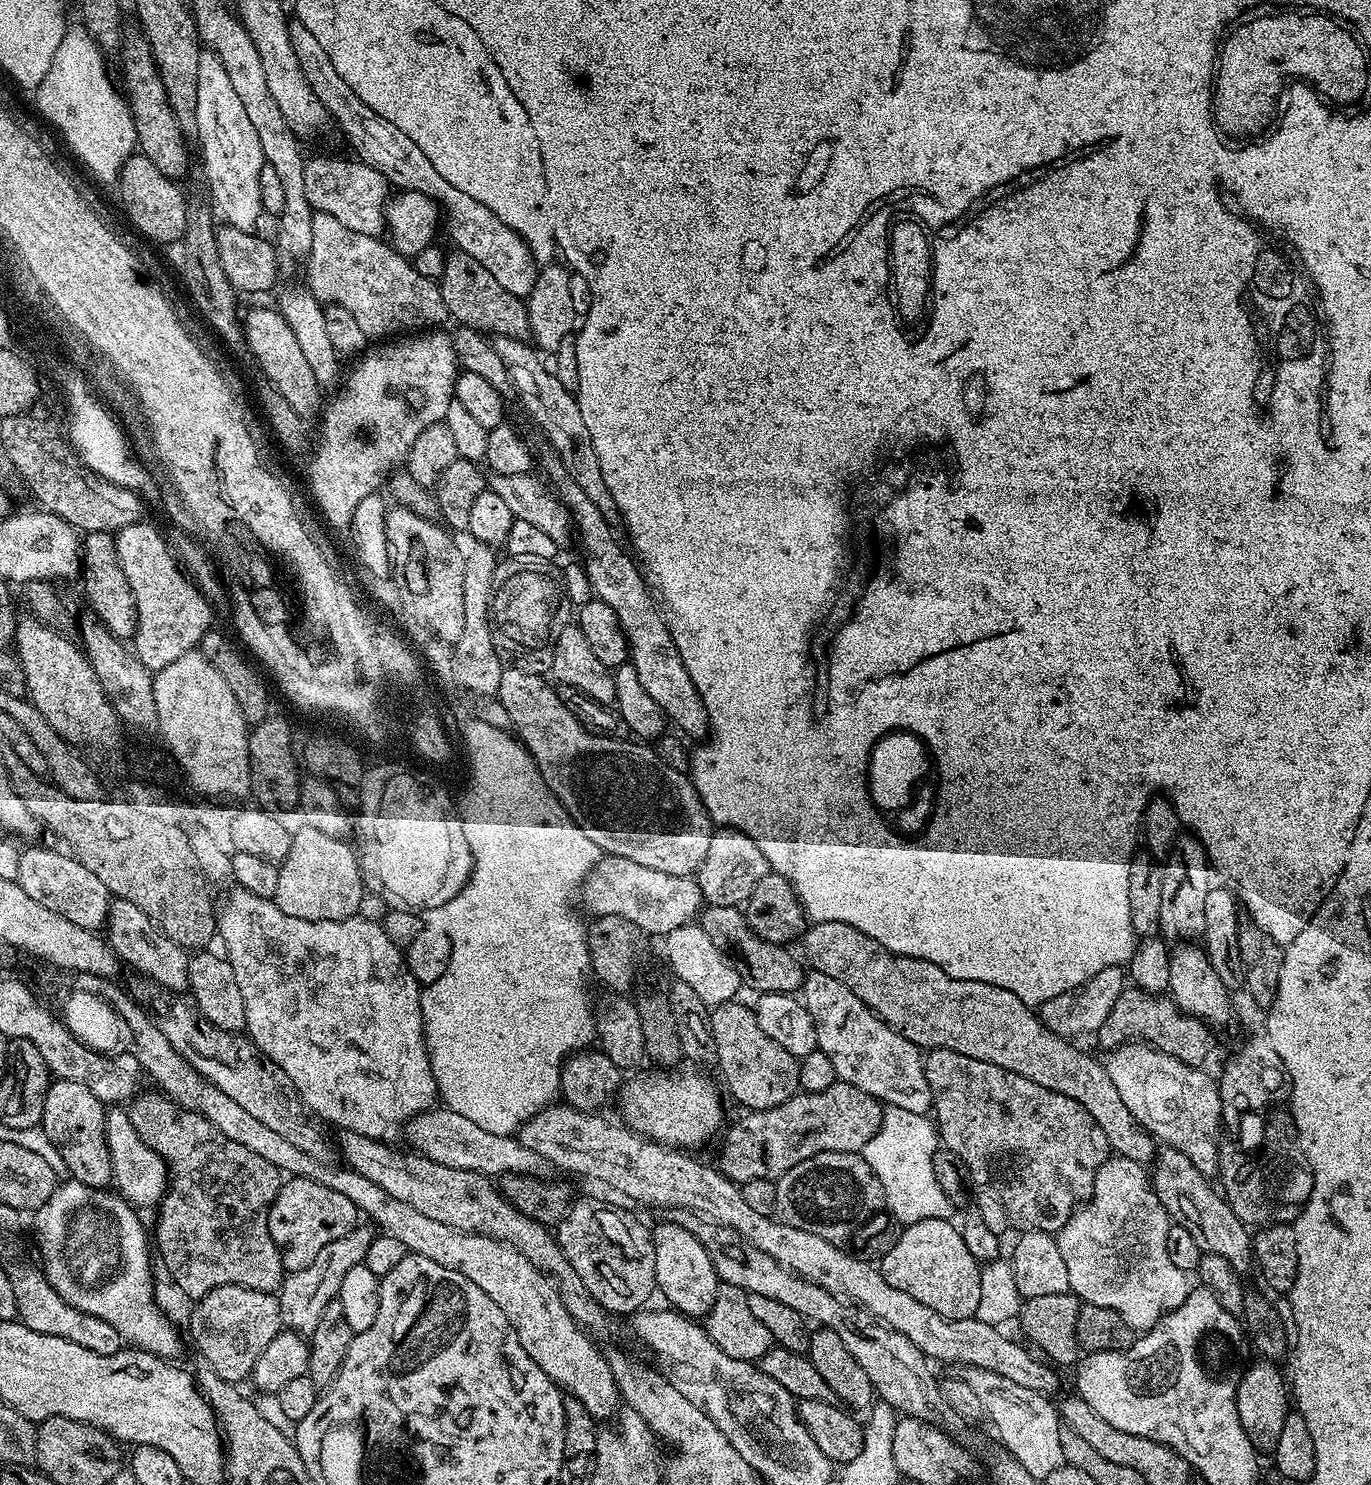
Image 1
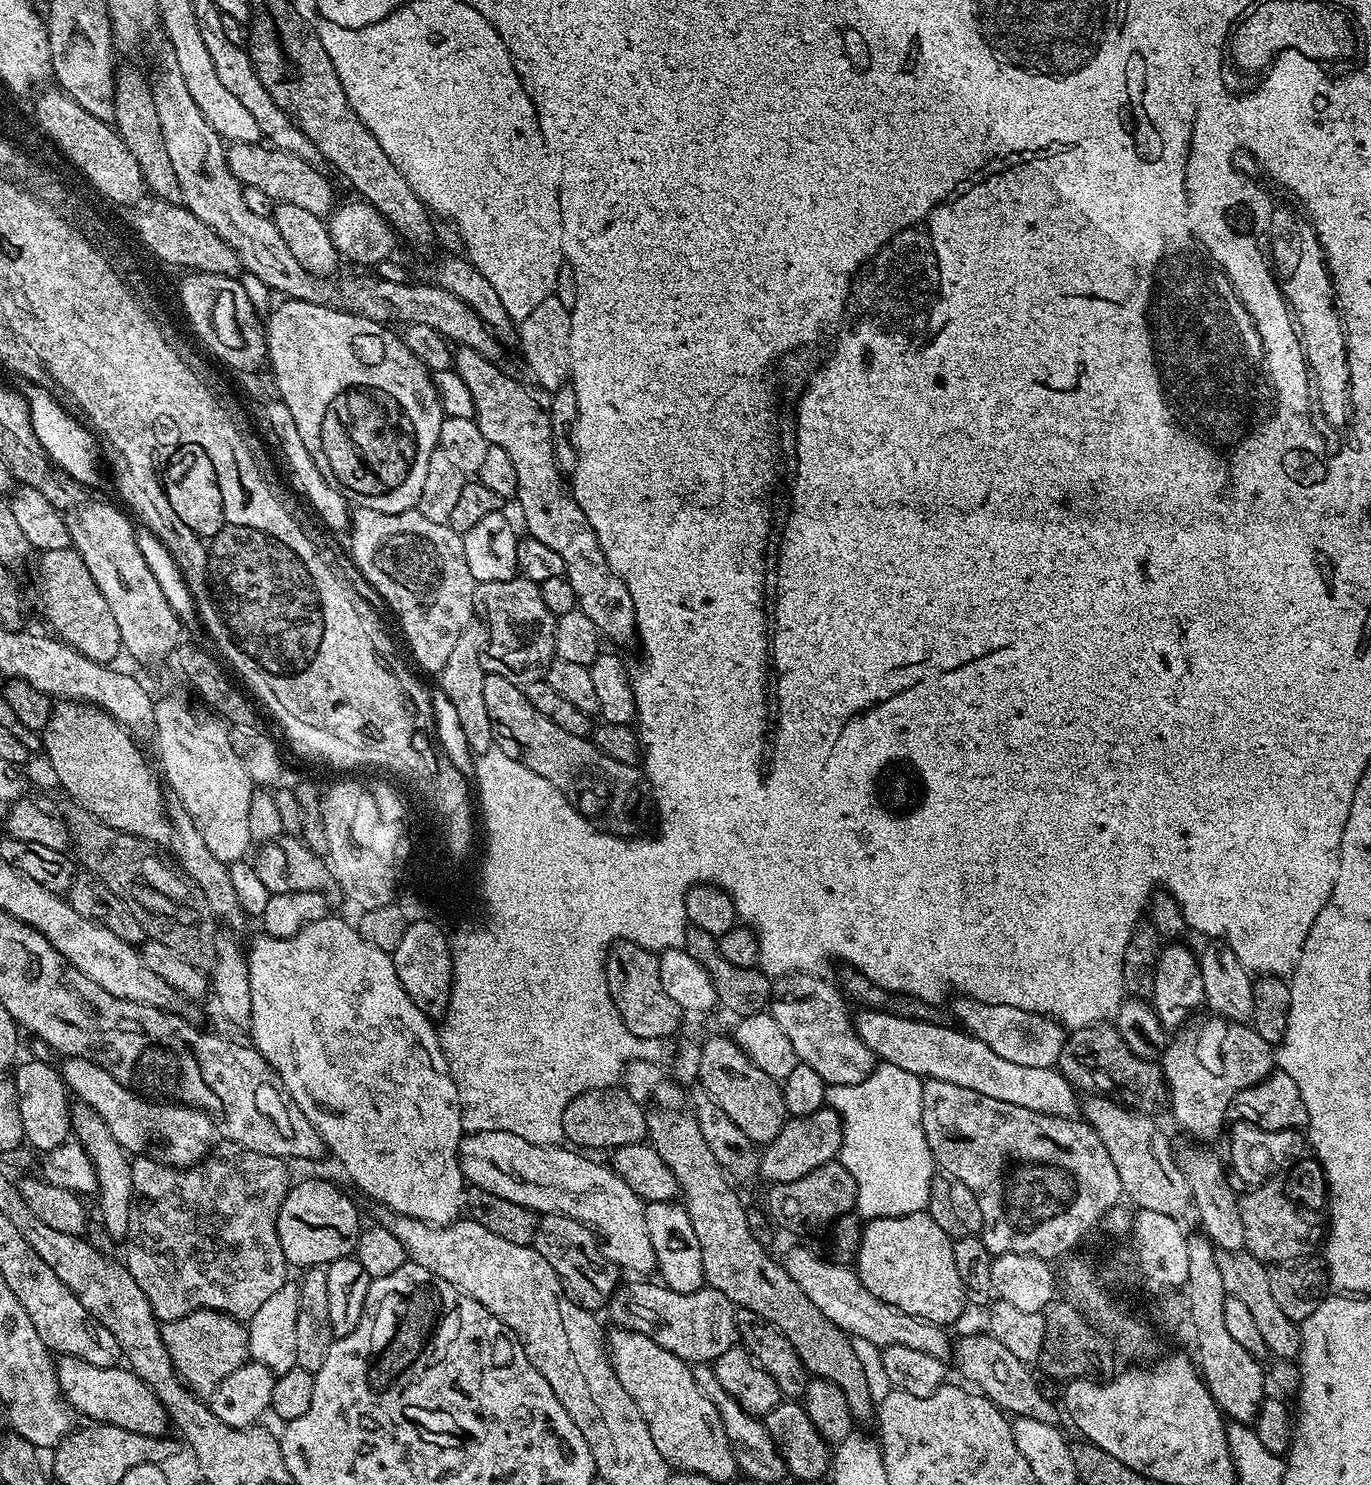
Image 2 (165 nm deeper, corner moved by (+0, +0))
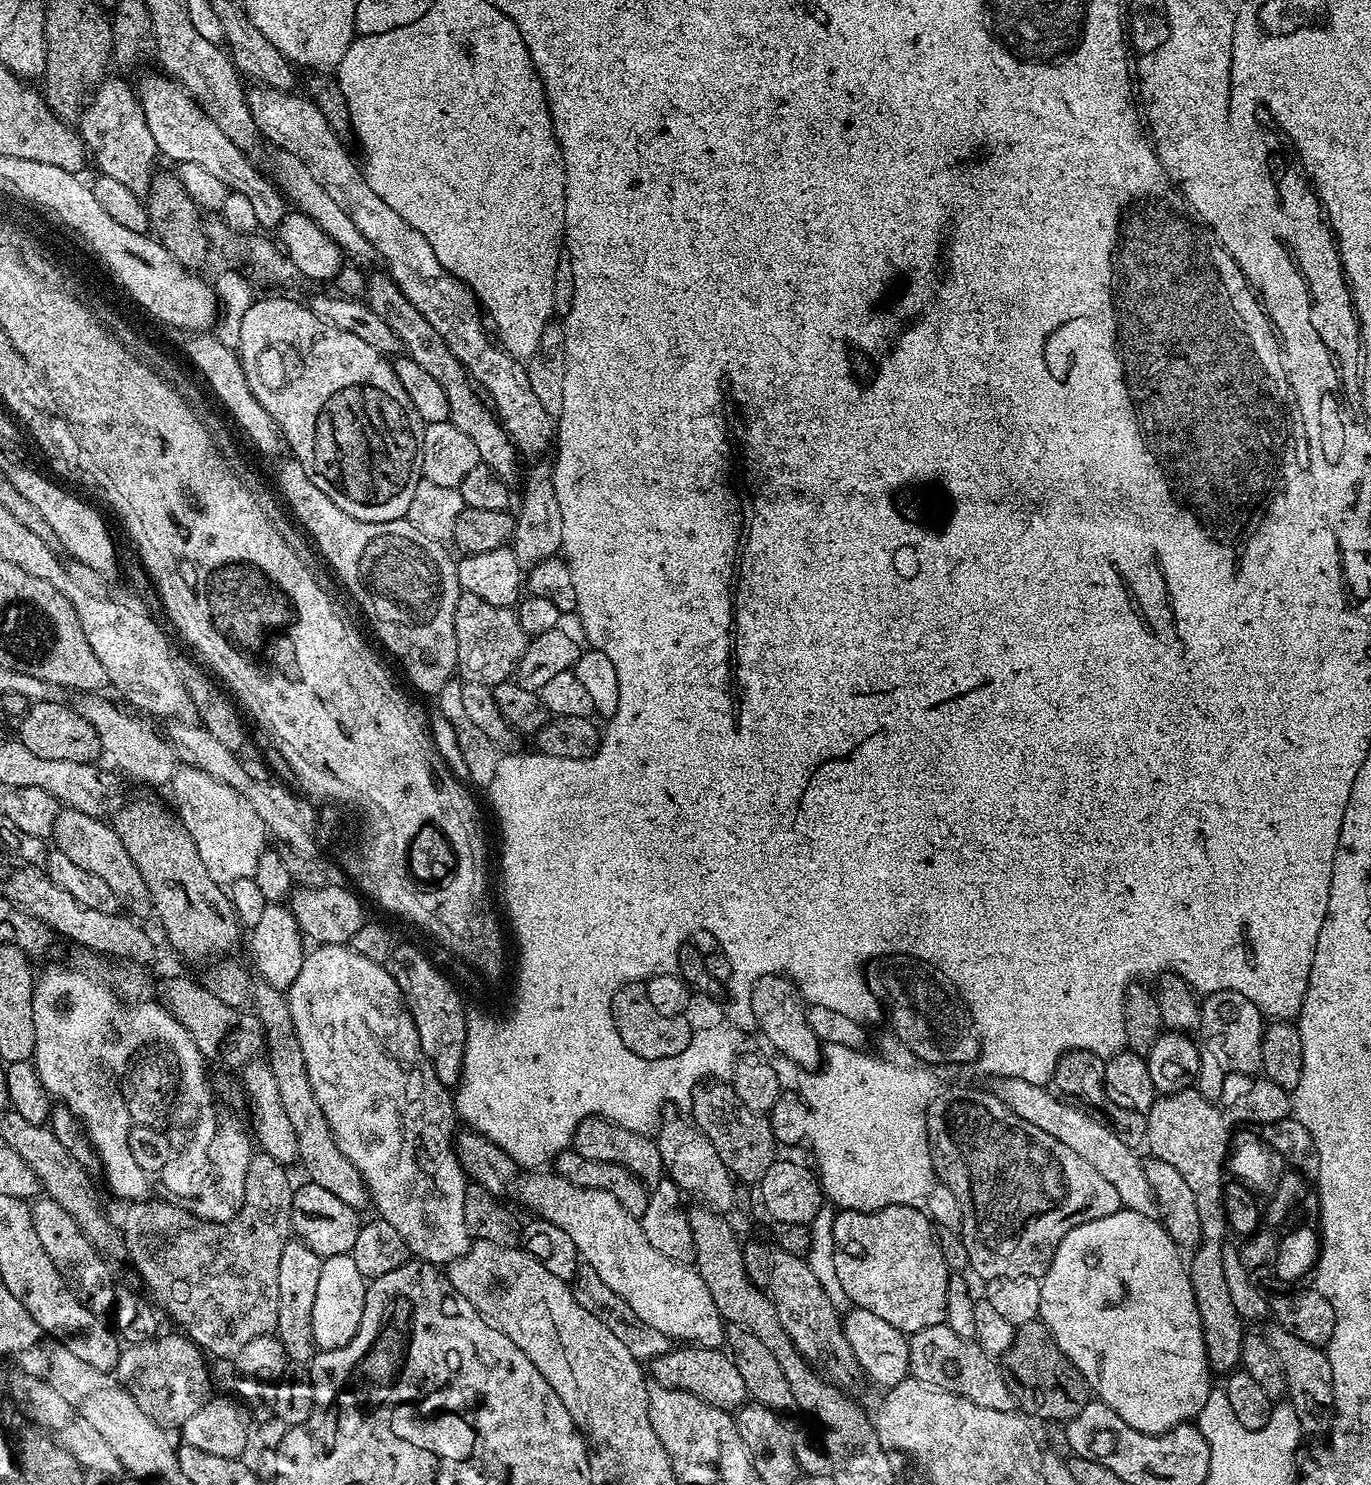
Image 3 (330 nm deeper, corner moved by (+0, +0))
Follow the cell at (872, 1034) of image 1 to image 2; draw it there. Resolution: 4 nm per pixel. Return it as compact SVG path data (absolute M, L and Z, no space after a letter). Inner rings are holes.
M792 974L783 981L784 988L777 987L772 993L770 1011L774 1022L782 1026L799 1063L810 1066L822 1074L824 1083L857 1084L877 1067L878 1060L858 1038L853 1013L848 1013L839 992L816 974Z

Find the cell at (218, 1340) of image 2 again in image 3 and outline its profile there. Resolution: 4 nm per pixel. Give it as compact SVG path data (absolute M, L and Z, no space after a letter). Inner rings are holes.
M160 1334L141 1344L121 1347L114 1375L120 1385L134 1398L134 1402L138 1402L138 1406L142 1406L142 1410L146 1410L150 1419L163 1422L165 1425L182 1426L186 1422L186 1418L190 1418L190 1414L194 1414L194 1410L202 1407L213 1395L212 1376L208 1373L207 1362L209 1363L204 1349L196 1345L193 1340L188 1339L187 1336L183 1334L163 1336Z

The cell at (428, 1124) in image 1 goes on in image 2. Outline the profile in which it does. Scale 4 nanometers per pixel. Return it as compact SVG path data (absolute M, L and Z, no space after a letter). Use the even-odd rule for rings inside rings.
M470 1132L460 1141L460 1169L471 1187L490 1190L490 1194L498 1194L498 1198L506 1198L509 1202L518 1202L518 1206L526 1206L537 1214L574 1218L596 1233L602 1241L604 1257L617 1269L625 1273L655 1273L656 1255L654 1246L650 1246L650 1233L646 1231L645 1201L634 1194L626 1182L622 1182L620 1175L611 1166L607 1163L599 1164L588 1156L591 1155L568 1146L526 1142L526 1138L518 1138L518 1134L509 1132Z

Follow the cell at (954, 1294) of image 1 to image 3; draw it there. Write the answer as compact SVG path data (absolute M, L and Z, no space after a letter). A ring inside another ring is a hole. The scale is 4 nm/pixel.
M890 1206L877 1212L845 1208L834 1218L834 1267L845 1297L905 1334L945 1323L950 1269L938 1250L934 1225L920 1208Z

